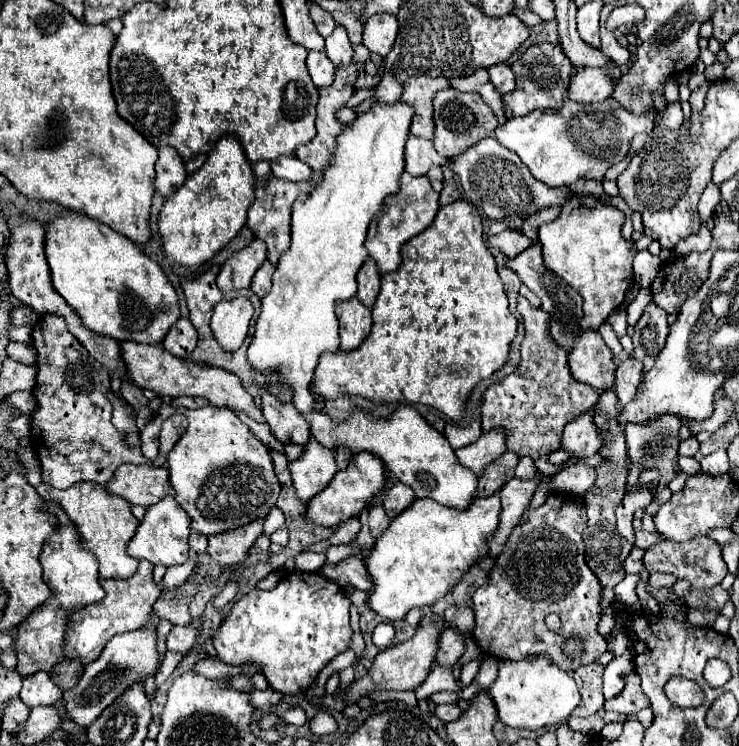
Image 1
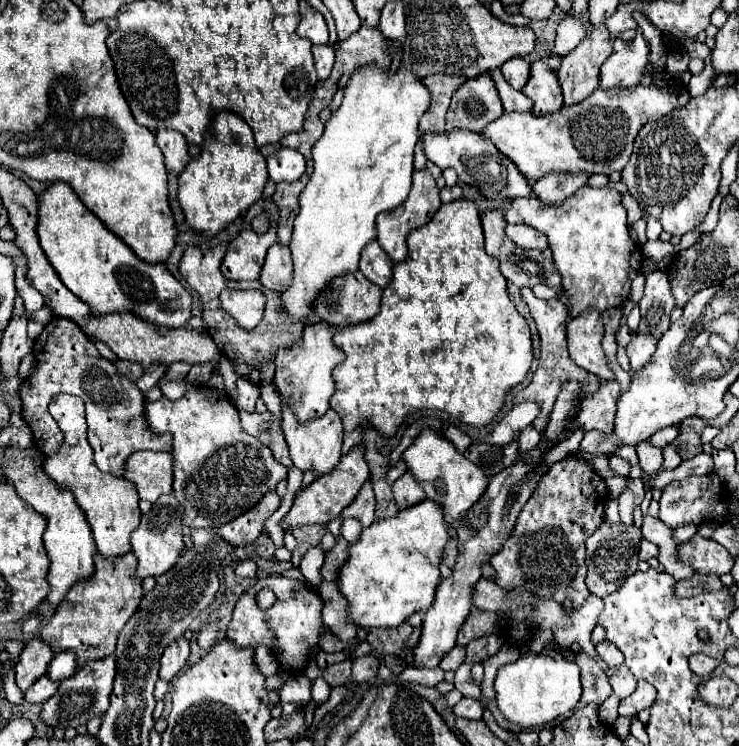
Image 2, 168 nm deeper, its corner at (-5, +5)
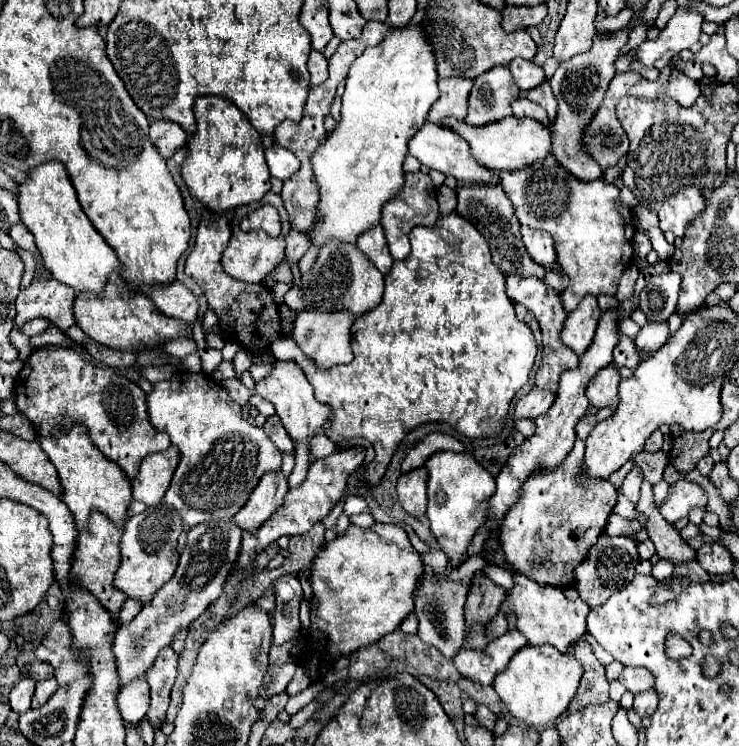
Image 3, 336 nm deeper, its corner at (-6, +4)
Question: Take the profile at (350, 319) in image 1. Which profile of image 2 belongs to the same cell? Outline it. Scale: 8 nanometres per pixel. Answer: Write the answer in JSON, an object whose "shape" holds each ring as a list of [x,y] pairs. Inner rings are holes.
{"shape":[[[360,271],[356,273],[346,273],[340,275],[338,279],[334,277],[328,287],[314,299],[314,311],[316,315],[320,315],[320,319],[336,325],[336,327],[348,327],[354,323],[362,323],[372,319],[378,311],[380,311],[380,297],[382,297],[382,289],[378,285],[374,285],[372,281],[368,281]]]}

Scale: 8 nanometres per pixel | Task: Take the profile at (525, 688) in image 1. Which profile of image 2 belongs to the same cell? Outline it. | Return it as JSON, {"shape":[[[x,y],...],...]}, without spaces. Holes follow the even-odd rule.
{"shape":[[[528,653],[498,669],[494,689],[498,709],[510,723],[520,727],[542,727],[566,715],[580,701],[580,669],[558,653]]]}

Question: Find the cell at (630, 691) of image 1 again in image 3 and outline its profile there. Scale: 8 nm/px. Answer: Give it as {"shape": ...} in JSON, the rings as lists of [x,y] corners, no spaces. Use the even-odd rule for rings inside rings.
{"shape":[[[649,690],[649,692],[641,692],[635,696],[633,700],[633,710],[645,718],[645,716],[651,716],[655,710],[657,710],[657,692],[655,690]]]}

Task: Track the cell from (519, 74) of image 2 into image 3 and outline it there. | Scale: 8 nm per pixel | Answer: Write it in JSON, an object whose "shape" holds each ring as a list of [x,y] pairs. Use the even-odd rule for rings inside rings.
{"shape":[[[513,60],[509,64],[509,70],[511,70],[511,74],[515,78],[515,84],[519,86],[521,92],[531,90],[545,80],[543,68],[537,66],[535,62],[531,62],[531,60]]]}

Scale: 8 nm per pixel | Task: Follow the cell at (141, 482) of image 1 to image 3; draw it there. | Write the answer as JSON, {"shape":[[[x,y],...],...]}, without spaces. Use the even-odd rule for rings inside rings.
{"shape":[[[175,446],[145,456],[139,474],[133,480],[133,500],[139,500],[147,506],[159,504],[159,500],[169,488],[177,464],[179,464],[179,450]]]}

